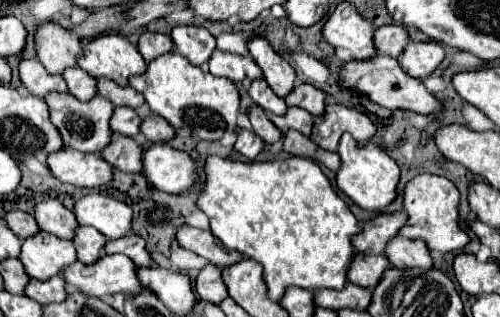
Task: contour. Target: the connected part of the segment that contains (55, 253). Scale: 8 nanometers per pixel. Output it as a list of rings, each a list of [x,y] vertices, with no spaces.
[[[38,232],[22,242],[22,252],[18,260],[22,262],[30,278],[48,280],[76,260],[76,250],[70,240]]]

